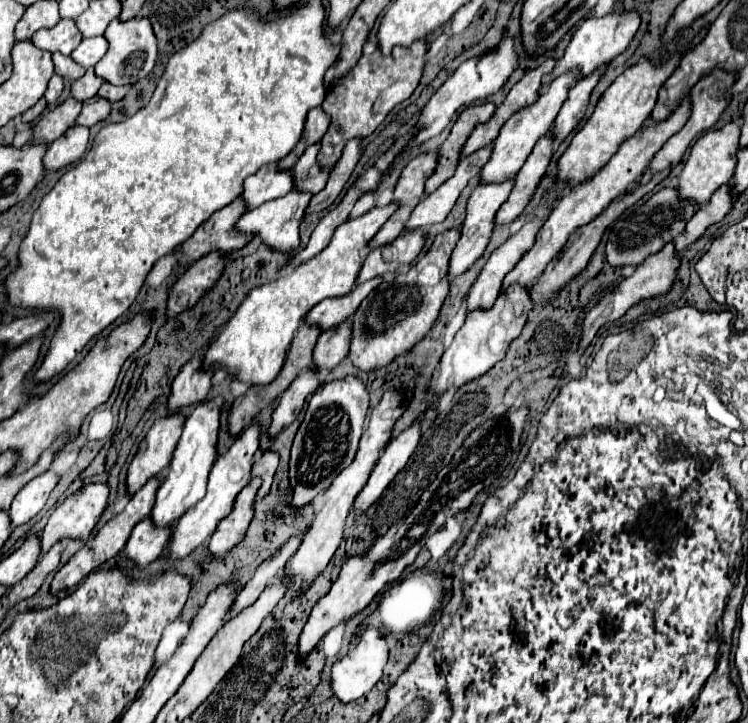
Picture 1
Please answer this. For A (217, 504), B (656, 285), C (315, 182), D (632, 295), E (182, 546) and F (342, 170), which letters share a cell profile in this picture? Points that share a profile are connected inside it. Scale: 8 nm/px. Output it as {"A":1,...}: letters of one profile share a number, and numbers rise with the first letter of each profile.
{"A":1,"B":2,"C":3,"D":2,"E":1,"F":4}

